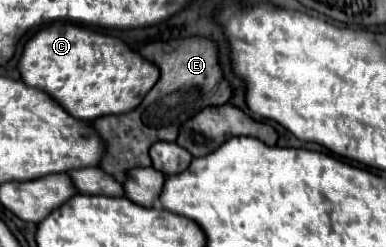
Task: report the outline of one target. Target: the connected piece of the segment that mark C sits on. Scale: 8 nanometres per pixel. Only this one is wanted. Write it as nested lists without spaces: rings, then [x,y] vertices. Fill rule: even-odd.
[[[61,20],[59,24],[53,22],[41,32],[37,32],[23,50],[19,60],[19,72],[27,86],[39,88],[55,98],[71,116],[79,120],[95,120],[107,114],[125,114],[131,112],[135,106],[141,104],[145,94],[155,86],[159,80],[159,68],[153,62],[147,62],[143,56],[133,52],[123,40],[107,34],[99,34],[95,30],[83,28],[73,22]]]

